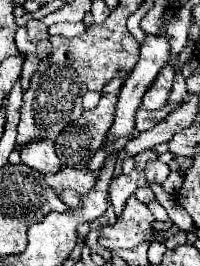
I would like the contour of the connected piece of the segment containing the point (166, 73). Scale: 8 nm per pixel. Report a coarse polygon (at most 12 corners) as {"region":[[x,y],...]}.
{"region":[[167,63],[143,95],[143,107],[165,107],[173,67]]}

